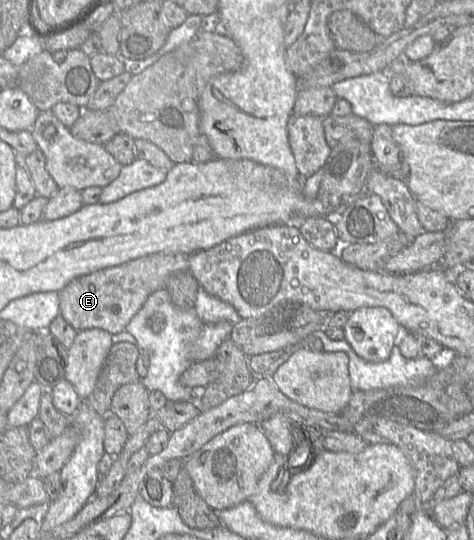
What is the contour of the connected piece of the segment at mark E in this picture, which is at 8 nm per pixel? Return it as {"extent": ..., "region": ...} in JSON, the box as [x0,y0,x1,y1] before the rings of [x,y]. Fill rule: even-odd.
{"extent":[59,253,188,335],"region":[[[155,253],[78,277],[59,292],[60,316],[77,331],[98,328],[112,335],[120,333],[150,294],[164,289],[172,274],[188,271],[188,256]]]}

